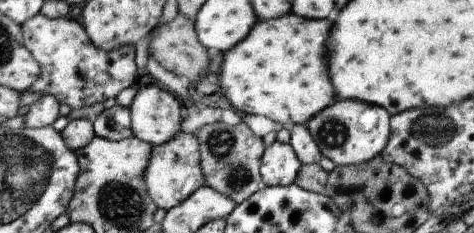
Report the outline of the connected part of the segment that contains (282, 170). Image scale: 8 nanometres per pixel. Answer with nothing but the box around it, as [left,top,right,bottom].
[258,142,299,187]

